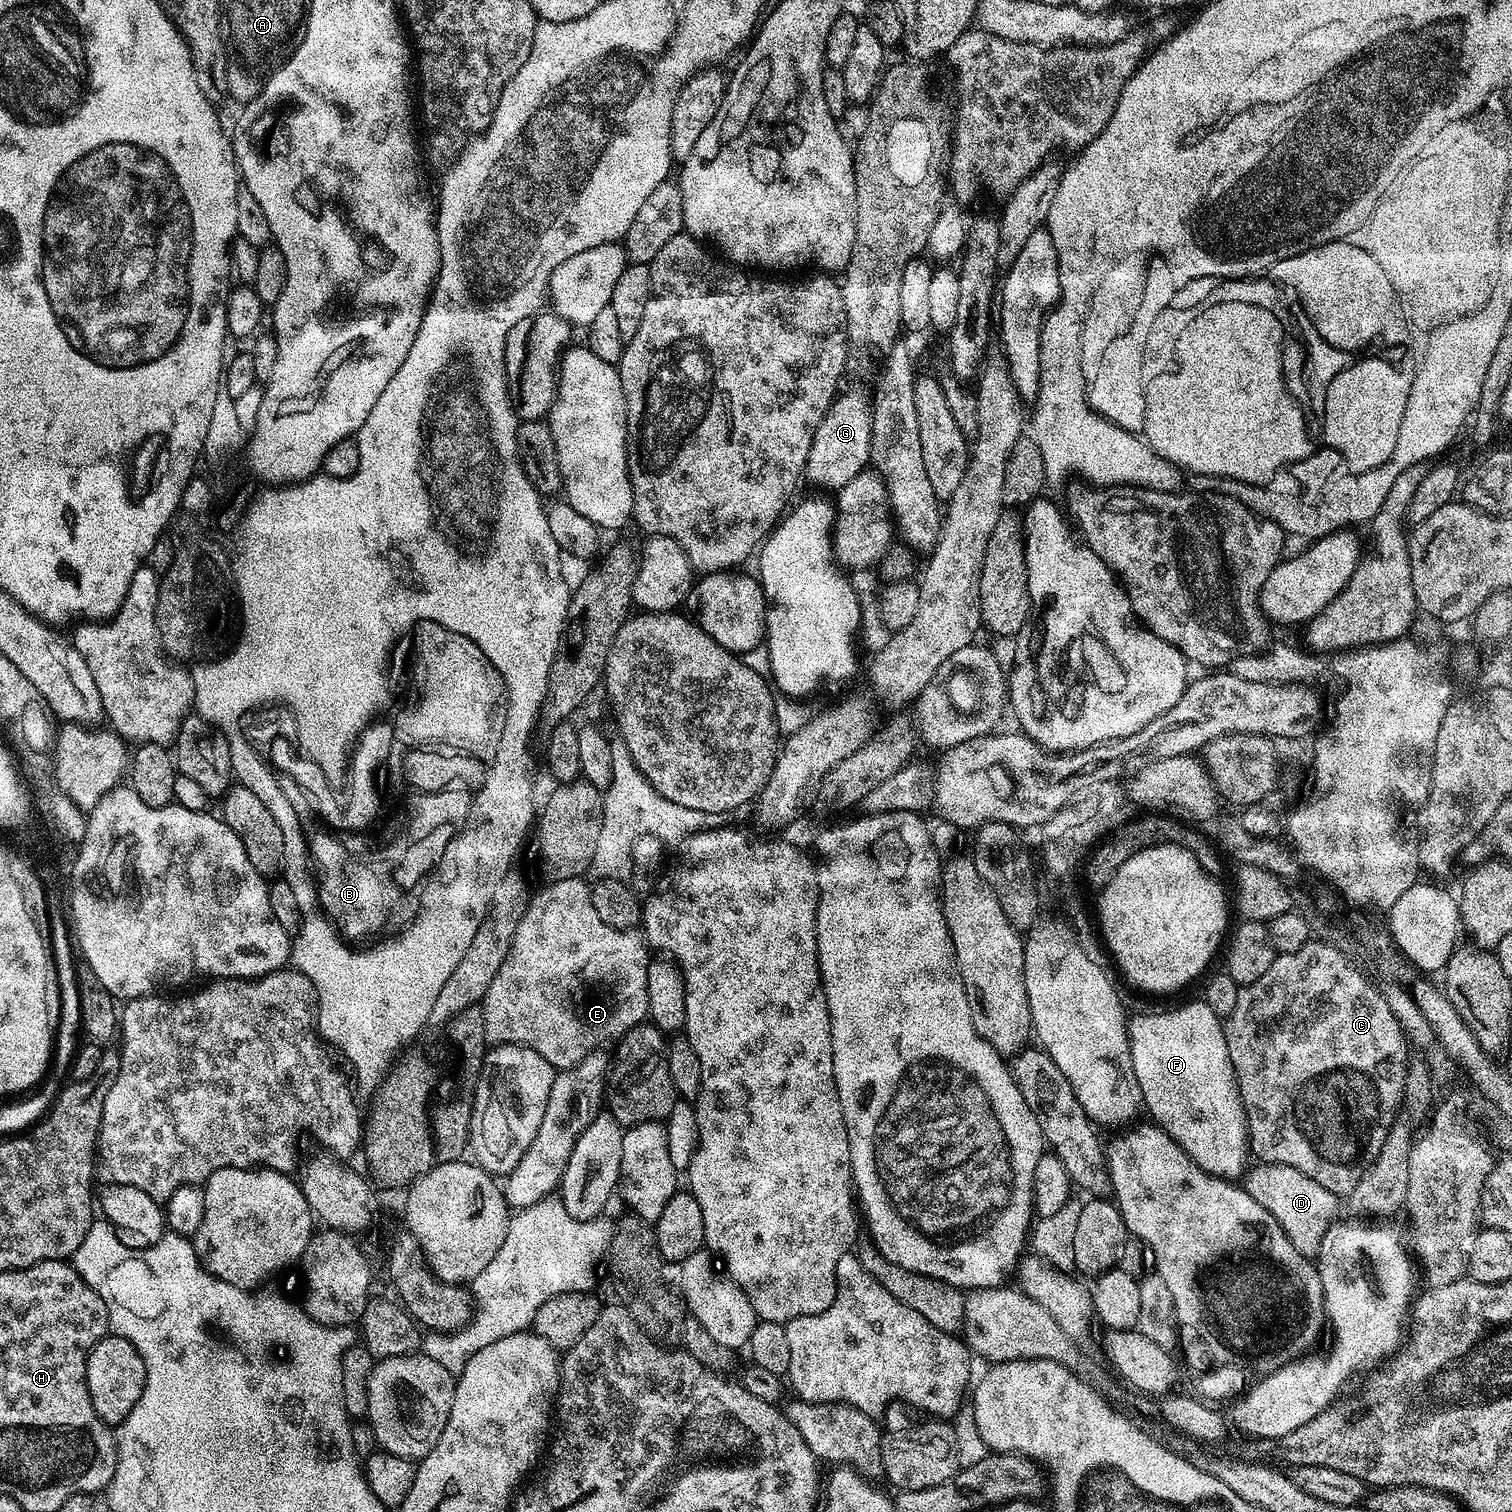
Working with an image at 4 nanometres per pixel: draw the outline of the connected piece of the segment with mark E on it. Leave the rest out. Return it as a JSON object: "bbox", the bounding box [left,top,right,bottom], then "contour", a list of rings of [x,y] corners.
{"bbox":[482,877,650,1070],"contour":[[[581,877],[562,878],[545,883],[544,889],[535,897],[528,901],[528,907],[522,914],[522,922],[518,922],[518,930],[514,934],[514,942],[510,946],[510,954],[506,954],[506,962],[502,962],[502,967],[498,969],[498,974],[494,974],[494,982],[490,982],[490,990],[486,990],[482,1001],[482,1007],[486,1014],[486,1038],[489,1045],[498,1044],[521,1044],[524,1048],[532,1048],[546,1062],[552,1064],[553,1069],[563,1070],[575,1068],[584,1058],[592,1052],[601,1051],[605,1046],[619,1041],[625,1032],[629,1032],[634,1025],[645,1023],[648,1014],[648,995],[646,994],[646,974],[650,963],[649,945],[639,931],[629,930],[623,932],[614,926],[606,926],[602,918],[594,911],[594,906],[590,902],[591,887],[581,880]]]}

